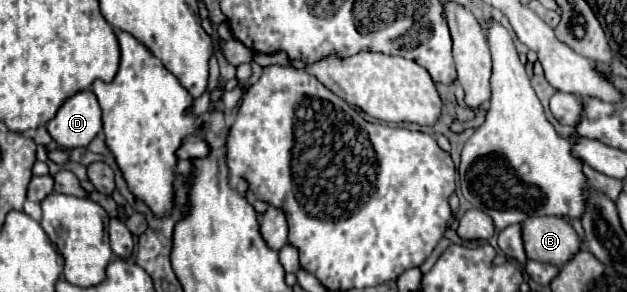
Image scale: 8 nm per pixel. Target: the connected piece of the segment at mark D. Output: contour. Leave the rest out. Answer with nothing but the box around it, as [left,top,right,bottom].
[47,90,101,150]

